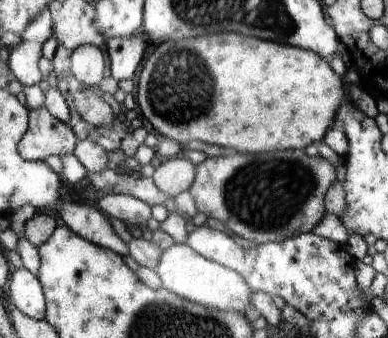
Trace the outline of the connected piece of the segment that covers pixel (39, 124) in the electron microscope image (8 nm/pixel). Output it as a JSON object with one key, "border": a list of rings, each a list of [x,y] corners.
{"border":[[[45,106],[28,111],[28,128],[17,145],[27,161],[42,161],[49,155],[69,155],[79,141],[71,126],[55,119]]]}

